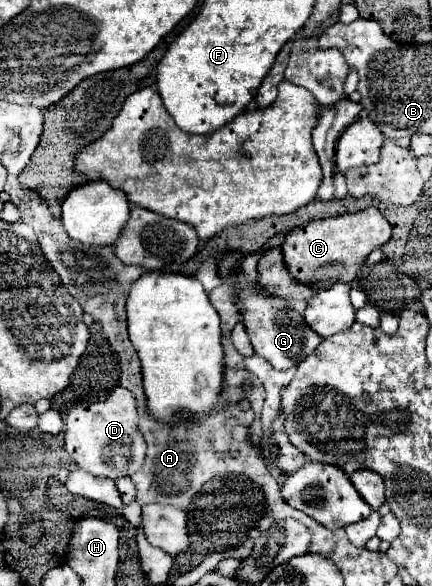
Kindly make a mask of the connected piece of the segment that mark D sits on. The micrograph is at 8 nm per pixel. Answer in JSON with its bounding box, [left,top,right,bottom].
[63,388,145,478]

